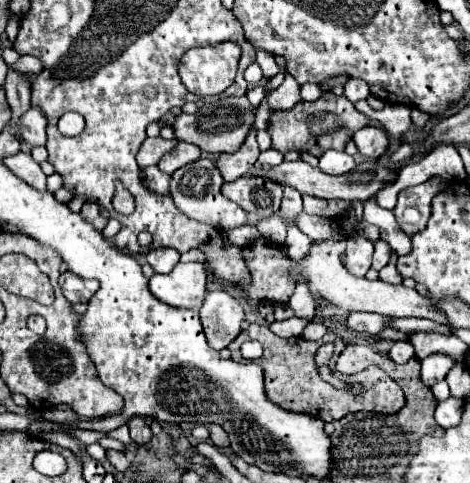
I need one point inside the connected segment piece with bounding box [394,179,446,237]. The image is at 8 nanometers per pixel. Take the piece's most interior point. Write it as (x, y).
(413, 209)

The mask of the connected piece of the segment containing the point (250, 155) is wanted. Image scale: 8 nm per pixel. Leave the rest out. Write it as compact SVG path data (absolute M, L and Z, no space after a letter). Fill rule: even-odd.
M250 127L242 147L236 153L222 153L216 161L216 167L220 169L224 181L234 181L238 177L248 175L248 171L254 167L258 155L260 155L260 149L256 143L256 129Z

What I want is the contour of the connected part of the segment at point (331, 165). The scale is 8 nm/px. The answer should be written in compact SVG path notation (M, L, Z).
M330 149L330 151L326 151L322 157L320 157L320 165L318 165L324 173L328 173L328 175L344 175L344 173L348 173L350 169L354 169L356 167L356 161L354 161L354 157L350 157L350 155L346 155L344 151L334 151L334 149Z

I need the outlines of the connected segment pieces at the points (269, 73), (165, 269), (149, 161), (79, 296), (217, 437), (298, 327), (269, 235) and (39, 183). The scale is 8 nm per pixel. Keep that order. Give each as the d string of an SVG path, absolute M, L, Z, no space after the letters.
M256 47L256 63L262 67L264 77L268 77L268 79L280 73L280 67L276 65L274 55L268 55L268 51L262 51L262 49L258 49L258 47Z
M152 249L146 259L156 273L170 273L180 261L180 253L174 249Z
M154 137L154 139L146 139L136 155L136 161L140 165L140 169L146 169L150 165L158 165L158 161L170 153L174 147L178 145L178 139L162 139L162 137Z
M66 271L60 275L60 287L70 303L88 303L90 297L98 291L98 281L80 279L74 273Z
M208 423L206 429L210 431L210 441L212 441L216 447L220 447L220 449L228 449L228 447L230 447L228 435L226 435L226 431L222 429L222 425L218 425L218 423Z
M292 317L286 321L274 321L270 323L270 329L278 335L278 337L300 337L302 331L310 325L310 321L302 319L302 317Z
M274 213L274 217L268 217L268 219L260 219L260 221L256 223L256 227L258 227L258 231L264 235L266 241L284 245L284 239L286 239L286 225L284 225L280 213Z
M20 151L18 155L8 157L8 159L4 161L4 165L6 165L18 179L22 179L24 183L28 183L28 185L34 187L36 191L46 191L46 175L44 175L44 171L40 169L40 165L32 159L30 153Z

